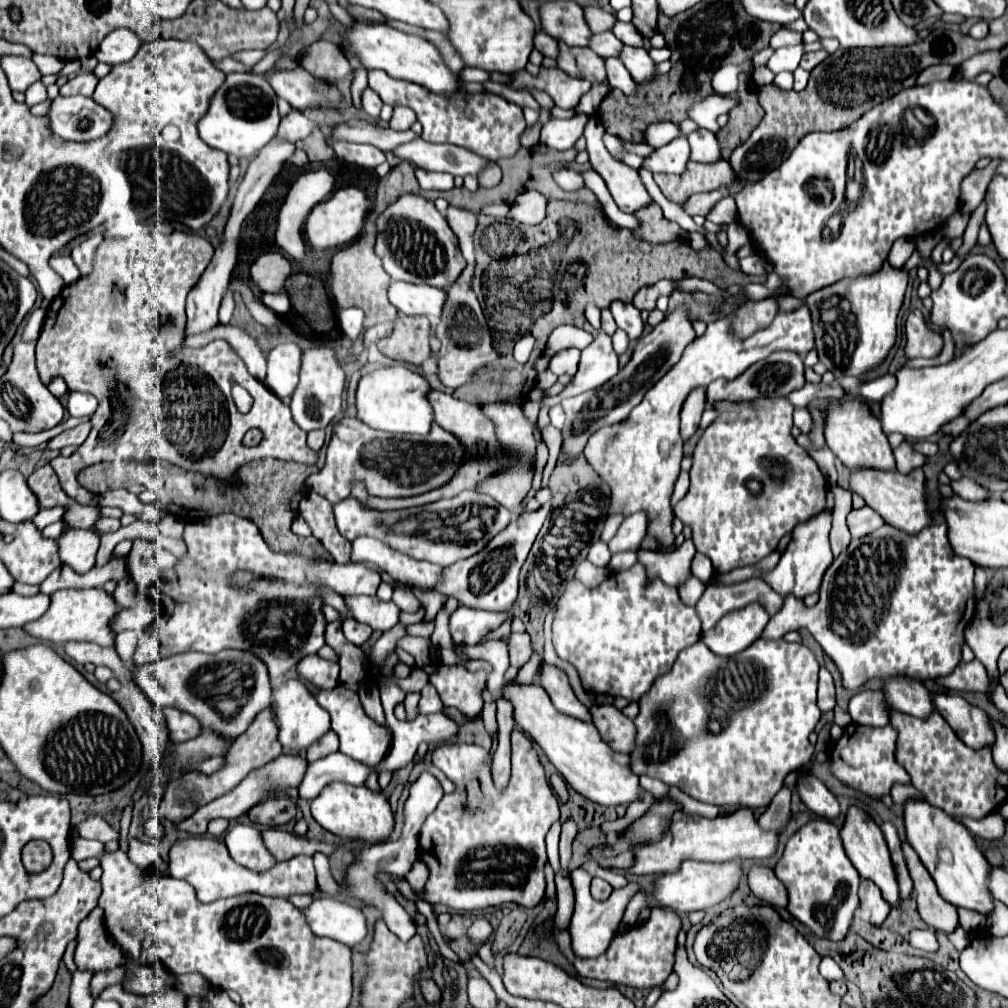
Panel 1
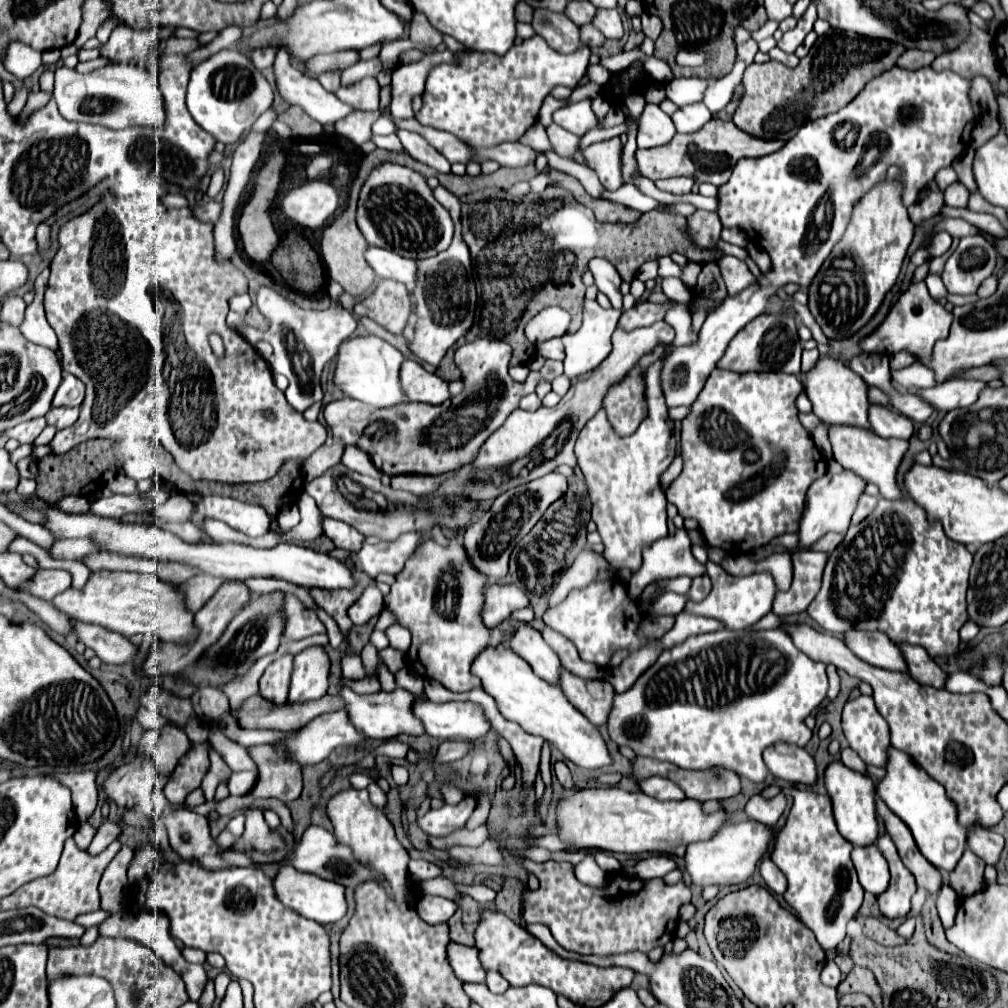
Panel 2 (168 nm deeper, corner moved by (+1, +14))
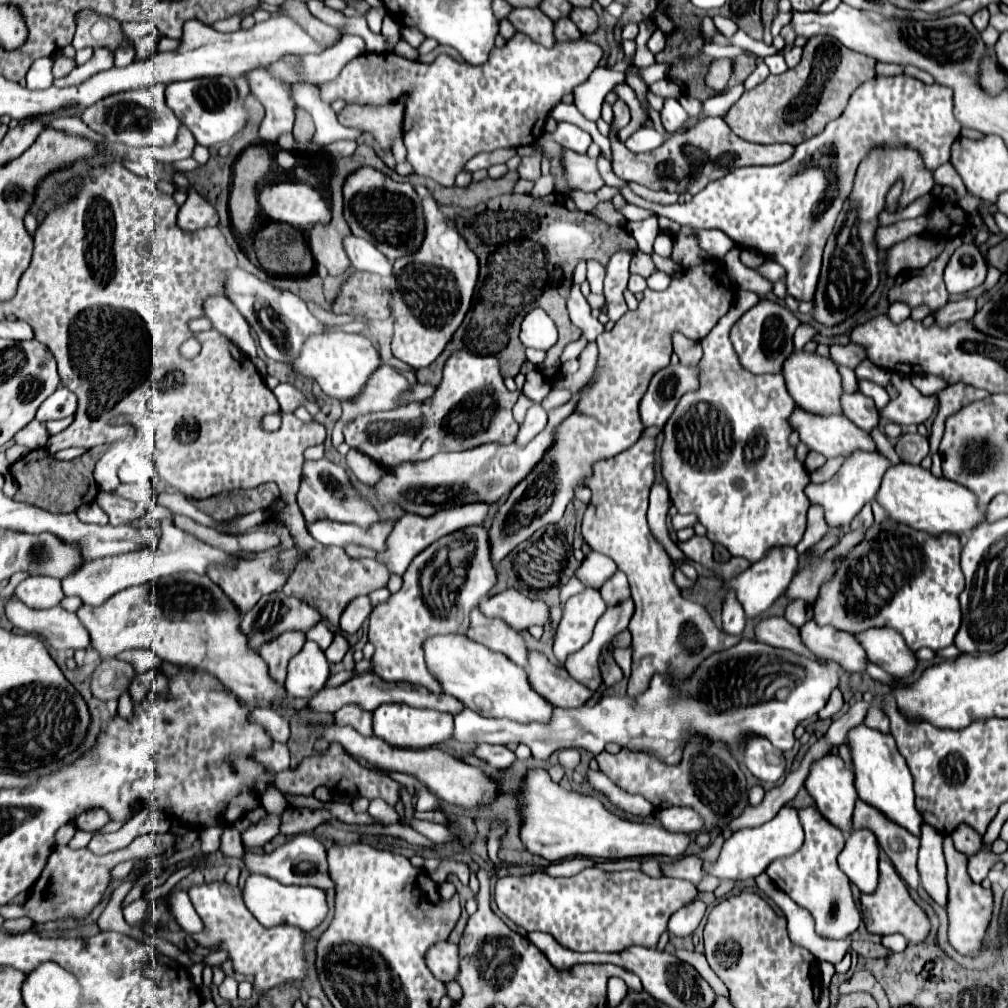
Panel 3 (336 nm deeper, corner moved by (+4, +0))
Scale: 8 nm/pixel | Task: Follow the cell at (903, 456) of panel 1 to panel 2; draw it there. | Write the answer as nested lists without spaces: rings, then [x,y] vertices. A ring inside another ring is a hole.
[[[881,404],[869,406],[869,424],[871,424],[871,430],[883,438],[909,440],[913,434],[913,422],[907,416],[893,412]]]

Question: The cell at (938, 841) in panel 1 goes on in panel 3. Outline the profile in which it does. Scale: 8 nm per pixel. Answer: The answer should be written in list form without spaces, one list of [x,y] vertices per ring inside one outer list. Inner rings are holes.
[[[860,724],[848,732],[848,748],[854,760],[854,776],[860,800],[874,806],[876,810],[882,810],[882,814],[894,824],[906,828],[910,834],[920,838],[924,816],[916,808],[914,778],[910,774],[910,768],[906,766],[906,760],[896,750],[894,738],[890,734],[878,734],[876,730]]]

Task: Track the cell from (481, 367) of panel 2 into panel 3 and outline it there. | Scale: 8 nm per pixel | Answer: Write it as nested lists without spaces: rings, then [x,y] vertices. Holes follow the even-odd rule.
[[[454,352],[444,364],[444,378],[438,386],[436,394],[424,402],[412,402],[404,408],[388,410],[388,412],[372,412],[356,416],[348,426],[344,426],[344,440],[350,448],[370,456],[386,470],[396,468],[404,462],[422,462],[440,452],[462,452],[476,448],[480,444],[498,442],[510,444],[518,434],[518,422],[512,416],[512,406],[516,404],[520,392],[510,392],[504,386],[504,378],[500,374],[500,362],[494,355],[476,354],[476,352]]]

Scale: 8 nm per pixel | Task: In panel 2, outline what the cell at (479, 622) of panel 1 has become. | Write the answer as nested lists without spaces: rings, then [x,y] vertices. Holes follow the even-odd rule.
[[[491,584],[485,592],[483,620],[487,628],[495,628],[511,616],[511,612],[529,606],[529,598],[515,584]]]

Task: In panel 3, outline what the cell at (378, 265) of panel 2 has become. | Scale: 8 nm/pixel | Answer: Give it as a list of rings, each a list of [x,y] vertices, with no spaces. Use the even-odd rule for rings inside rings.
[[[350,236],[350,238],[346,238],[344,246],[346,246],[346,254],[348,254],[354,270],[372,272],[382,278],[392,276],[392,262],[380,250],[370,246],[370,242]]]

